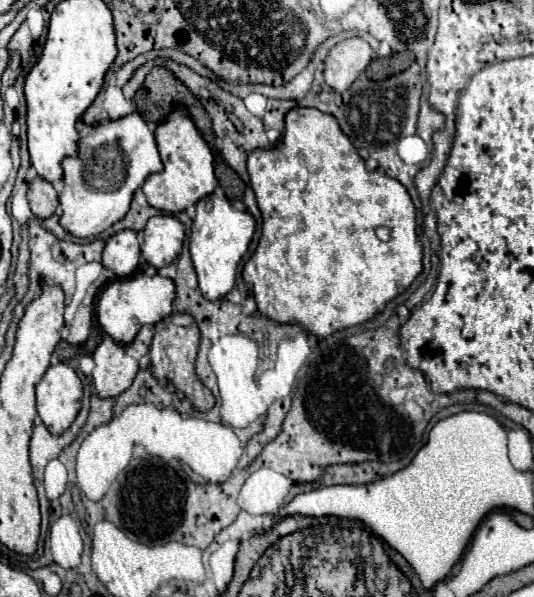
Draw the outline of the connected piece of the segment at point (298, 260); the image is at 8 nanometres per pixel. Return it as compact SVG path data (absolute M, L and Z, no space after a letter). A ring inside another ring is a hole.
M294 108L288 112L286 116L286 132L280 140L280 146L274 150L256 150L248 154L248 174L250 174L250 182L252 182L252 190L256 194L262 218L264 218L264 226L262 226L262 236L258 242L258 248L254 252L254 256L246 262L242 278L246 282L246 286L250 288L250 294L256 300L258 312L276 322L276 324L300 324L300 328L316 338L328 338L338 330L350 328L350 326L358 326L366 320L372 320L378 312L382 312L386 308L386 304L390 300L394 300L396 296L400 296L404 290L410 288L410 284L414 282L414 278L422 272L422 244L418 242L416 236L416 212L414 212L414 204L406 192L406 188L398 182L392 180L390 176L386 176L380 170L366 170L364 160L360 160L356 148L352 146L352 142L340 132L340 126L336 124L334 116L328 116L324 112L316 112L316 108ZM378 228L388 228L390 230L390 240L380 240L376 236Z

